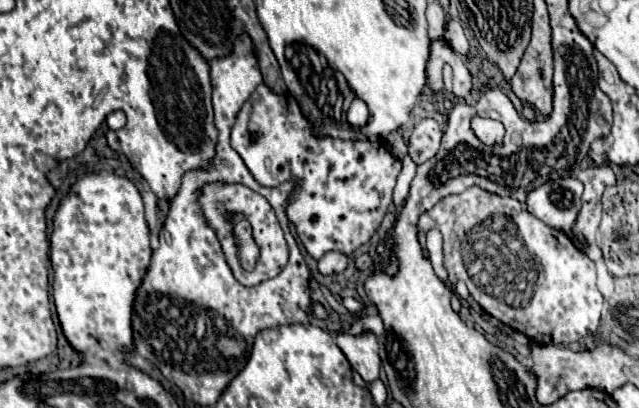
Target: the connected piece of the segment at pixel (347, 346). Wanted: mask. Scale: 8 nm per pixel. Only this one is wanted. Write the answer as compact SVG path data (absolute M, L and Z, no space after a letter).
M339 332L335 338L337 346L341 352L347 356L351 366L363 376L365 382L373 382L379 378L379 346L377 346L377 336L373 332L363 332L359 336L353 336L349 332Z

